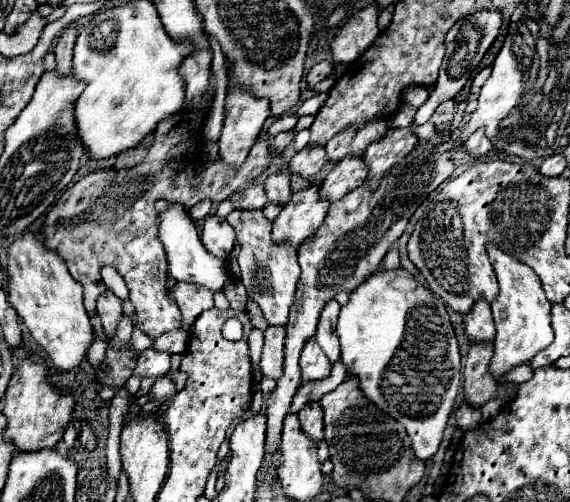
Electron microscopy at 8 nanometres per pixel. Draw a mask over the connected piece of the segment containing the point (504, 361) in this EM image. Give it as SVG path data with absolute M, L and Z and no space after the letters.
M492 244L488 246L488 256L492 260L500 284L500 294L492 302L496 336L492 342L494 356L490 360L490 374L494 376L494 380L502 380L512 368L520 364L530 364L530 360L554 340L554 332L550 326L552 304L548 302L542 284L530 266L522 264L520 260L514 260Z

